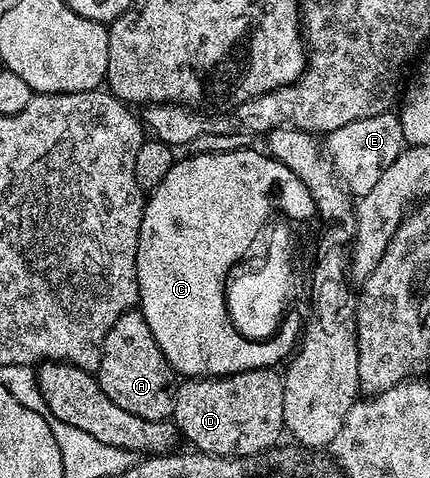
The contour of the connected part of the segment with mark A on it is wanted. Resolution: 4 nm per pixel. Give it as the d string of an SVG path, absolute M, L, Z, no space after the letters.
M138 308L121 315L121 319L113 323L109 335L105 335L97 376L99 386L117 407L133 411L133 415L141 415L141 419L166 421L175 412L176 374L161 347L157 347L157 339L153 339L153 331L149 331L149 323L145 323Z

